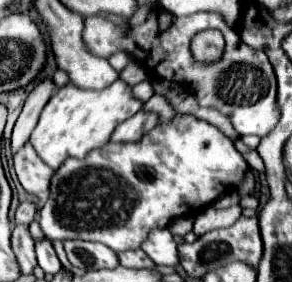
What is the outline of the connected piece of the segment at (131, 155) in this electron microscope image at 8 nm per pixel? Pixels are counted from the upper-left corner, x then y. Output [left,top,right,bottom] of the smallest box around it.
[39,114,247,252]

